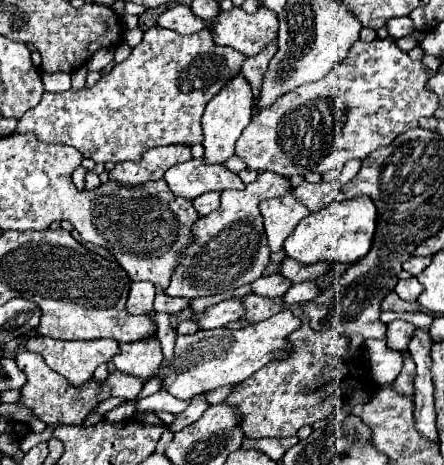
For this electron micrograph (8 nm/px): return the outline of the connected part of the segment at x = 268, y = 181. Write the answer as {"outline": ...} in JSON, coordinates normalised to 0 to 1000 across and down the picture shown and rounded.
{"outline":[[[586,370],[581,383],[550,409],[505,409],[495,447],[437,482],[432,499],[441,503],[441,516],[419,533],[419,555],[405,563],[387,594],[378,637],[410,637],[432,645],[527,624],[581,602],[608,559],[581,439],[586,430],[644,422],[653,409],[653,387],[644,378],[626,378],[622,370]]]}

